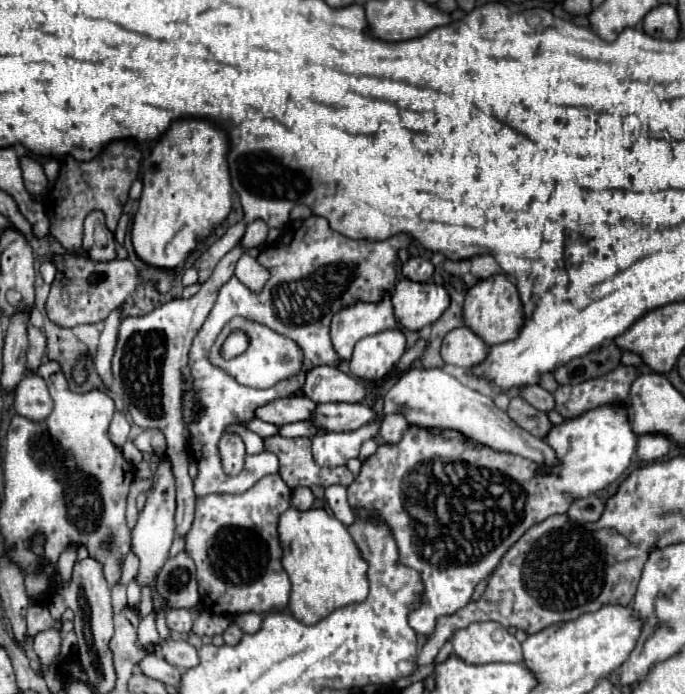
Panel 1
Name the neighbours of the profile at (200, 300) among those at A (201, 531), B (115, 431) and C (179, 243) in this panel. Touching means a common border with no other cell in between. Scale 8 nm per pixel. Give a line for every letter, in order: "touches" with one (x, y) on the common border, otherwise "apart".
A: touches (193, 518)
B: touches (129, 418)
C: apart

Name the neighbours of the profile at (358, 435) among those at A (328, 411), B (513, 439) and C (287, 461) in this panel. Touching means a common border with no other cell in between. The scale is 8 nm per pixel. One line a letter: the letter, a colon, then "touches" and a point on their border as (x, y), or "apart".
A: touches (356, 428)
B: touches (383, 404)
C: touches (317, 462)

